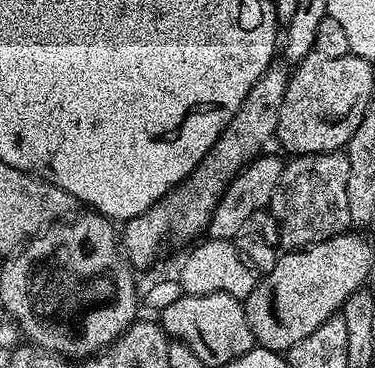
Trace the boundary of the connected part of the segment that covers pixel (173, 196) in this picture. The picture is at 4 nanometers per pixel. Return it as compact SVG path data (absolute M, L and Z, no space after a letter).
M273 62L272 66L266 69L266 73L262 73L262 77L254 81L254 89L246 93L246 101L242 101L238 113L234 113L226 129L222 129L218 141L214 141L206 157L191 175L179 187L173 187L164 198L156 202L155 207L123 224L122 250L125 259L133 268L150 266L159 257L160 246L167 235L176 234L184 239L195 240L195 235L199 231L201 234L207 228L212 210L224 196L228 181L261 154L267 148L264 146L268 142L273 142L278 129L278 116L282 113L282 101L286 98L289 76L289 68L283 62Z

